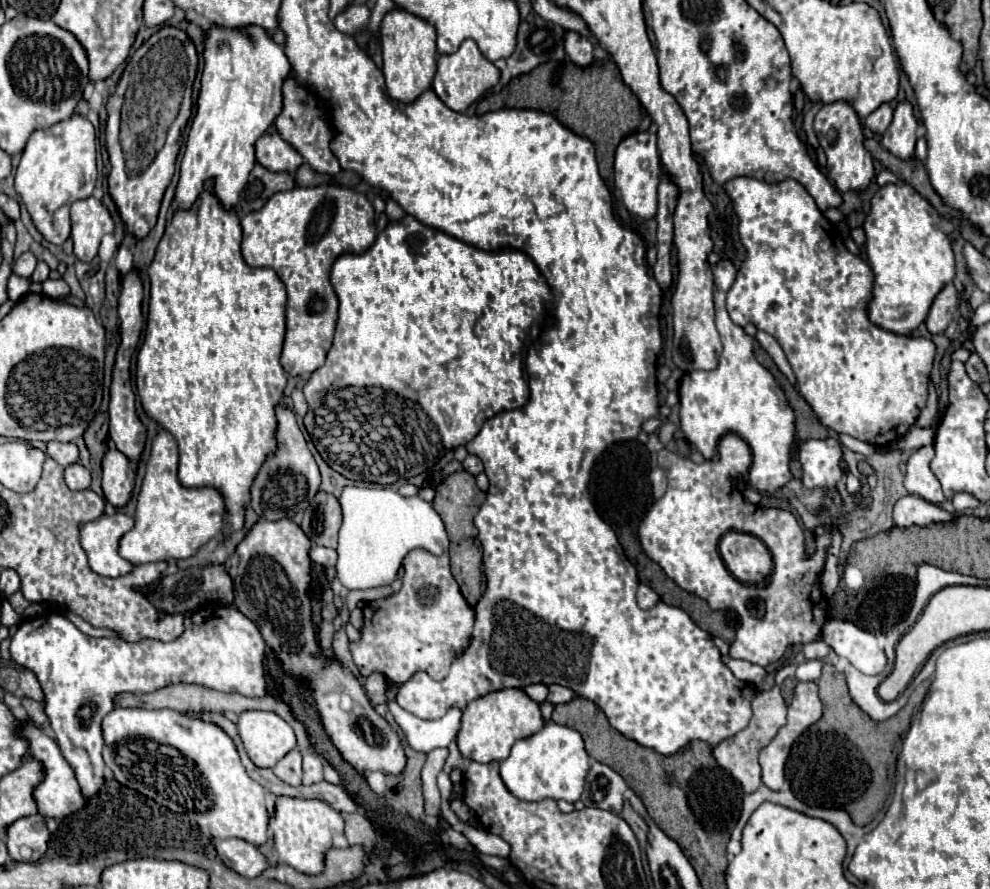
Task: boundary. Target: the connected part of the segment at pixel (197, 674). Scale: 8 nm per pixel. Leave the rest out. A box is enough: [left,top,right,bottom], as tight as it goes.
[10,605,264,797]

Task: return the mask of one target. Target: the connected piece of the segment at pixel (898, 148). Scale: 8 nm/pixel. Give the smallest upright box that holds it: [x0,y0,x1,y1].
[882,99,918,159]

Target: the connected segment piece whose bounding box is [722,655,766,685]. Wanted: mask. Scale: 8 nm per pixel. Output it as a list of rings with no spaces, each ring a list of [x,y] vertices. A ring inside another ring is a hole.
[[[722,655],[722,663],[734,673],[736,679],[740,681],[748,681],[748,683],[754,683],[758,685],[764,677],[766,677],[766,669],[760,667],[760,665],[754,665],[754,663],[748,663],[748,661],[738,661],[738,659],[732,659],[728,655]]]

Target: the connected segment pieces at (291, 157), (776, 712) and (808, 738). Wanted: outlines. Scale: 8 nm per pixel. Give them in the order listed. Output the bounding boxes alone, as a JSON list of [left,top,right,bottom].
[[256,133,304,175],[714,687,786,793],[786,663,930,825]]

